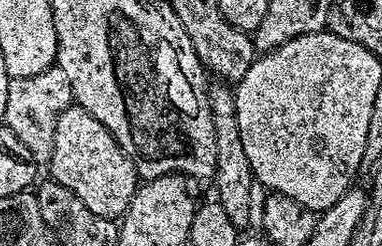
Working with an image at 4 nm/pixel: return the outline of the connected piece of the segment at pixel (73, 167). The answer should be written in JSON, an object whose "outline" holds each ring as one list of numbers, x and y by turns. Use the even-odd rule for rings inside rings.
{"outline":[[71,105,58,114,49,164,50,178,65,189,77,193,77,197,89,205,95,216,119,217,128,210,132,196,131,179,123,175,127,171,126,166,125,156,116,145,115,138,82,107]]}

